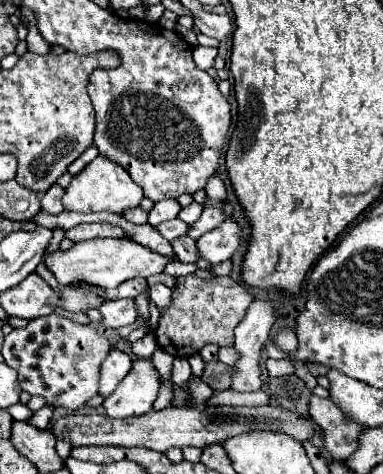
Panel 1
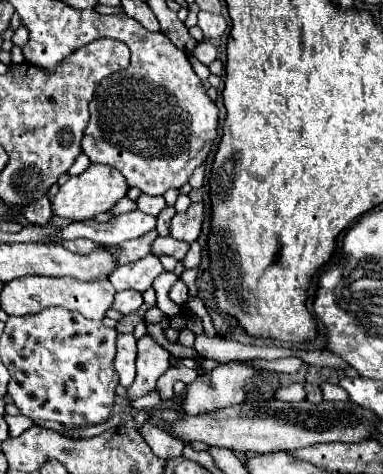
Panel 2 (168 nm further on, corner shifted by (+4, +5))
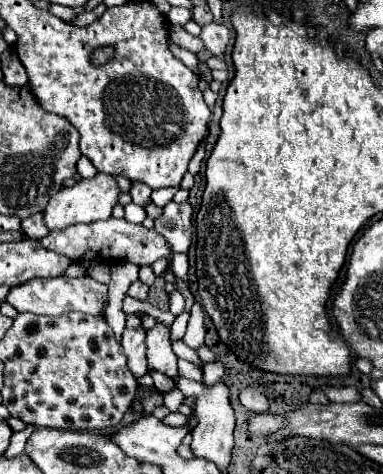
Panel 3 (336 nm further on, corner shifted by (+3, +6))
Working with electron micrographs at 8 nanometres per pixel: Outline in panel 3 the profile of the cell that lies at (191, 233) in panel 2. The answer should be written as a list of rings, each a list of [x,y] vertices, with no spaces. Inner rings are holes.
[[[168,202],[164,214],[156,220],[156,232],[168,240],[174,252],[188,252],[192,242],[192,206],[188,202]]]

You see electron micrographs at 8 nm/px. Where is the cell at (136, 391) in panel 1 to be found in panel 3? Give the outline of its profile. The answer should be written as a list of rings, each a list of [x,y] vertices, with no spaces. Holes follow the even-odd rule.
[[[160,322],[146,332],[146,358],[152,370],[158,370],[170,378],[176,378],[176,354],[170,346],[170,330]]]

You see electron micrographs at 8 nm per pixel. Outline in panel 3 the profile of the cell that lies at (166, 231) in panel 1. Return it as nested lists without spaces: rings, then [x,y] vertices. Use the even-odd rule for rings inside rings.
[[[130,202],[130,204],[126,206],[126,216],[124,216],[124,218],[126,218],[128,222],[132,222],[132,224],[142,224],[144,218],[146,218],[146,210],[144,210],[142,206]]]

